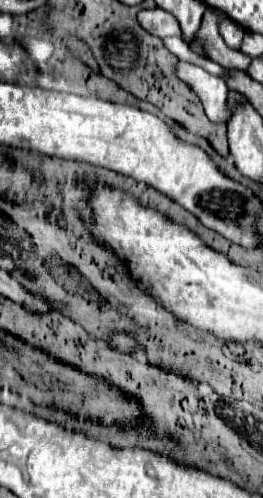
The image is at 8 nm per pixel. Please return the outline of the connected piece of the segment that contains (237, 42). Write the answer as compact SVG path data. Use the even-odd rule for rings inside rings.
M224 18L220 23L220 34L225 43L232 49L239 50L245 31L230 18Z

